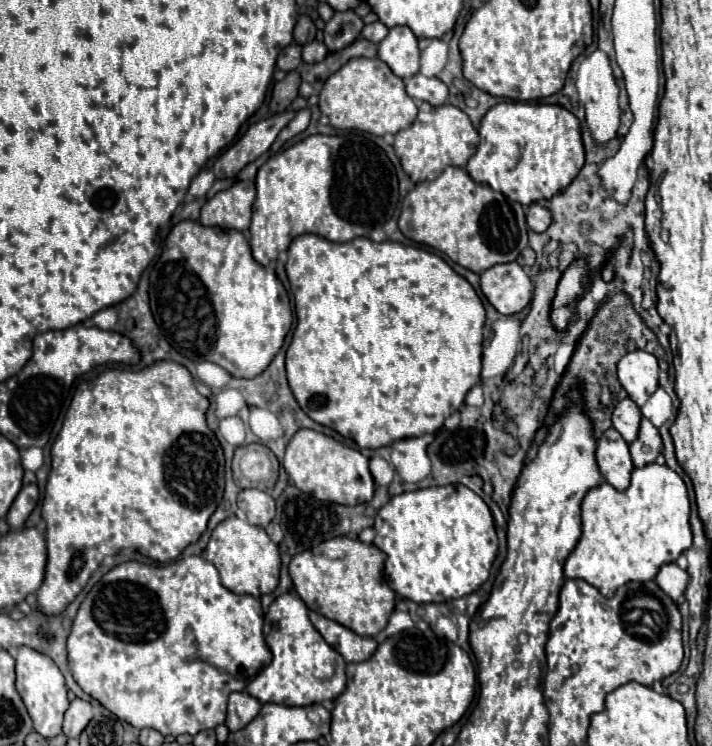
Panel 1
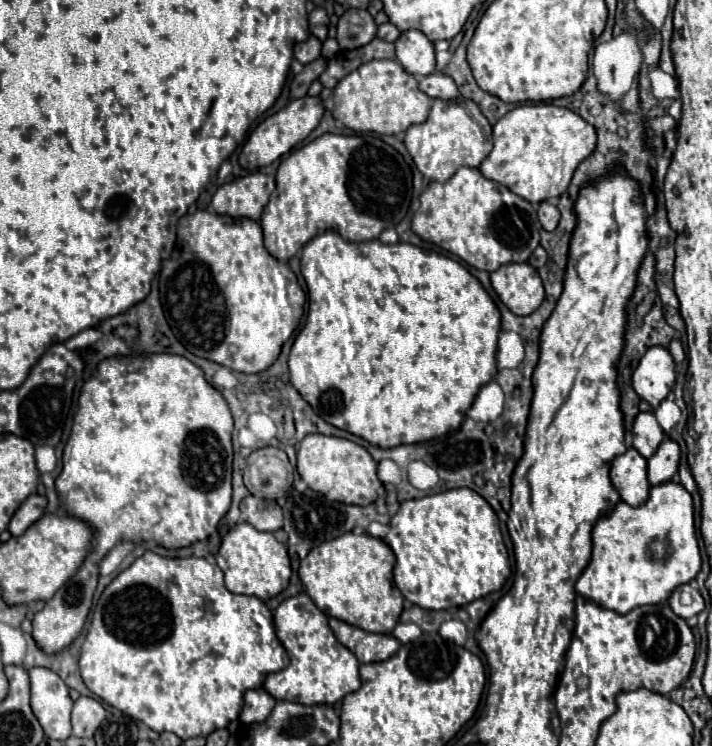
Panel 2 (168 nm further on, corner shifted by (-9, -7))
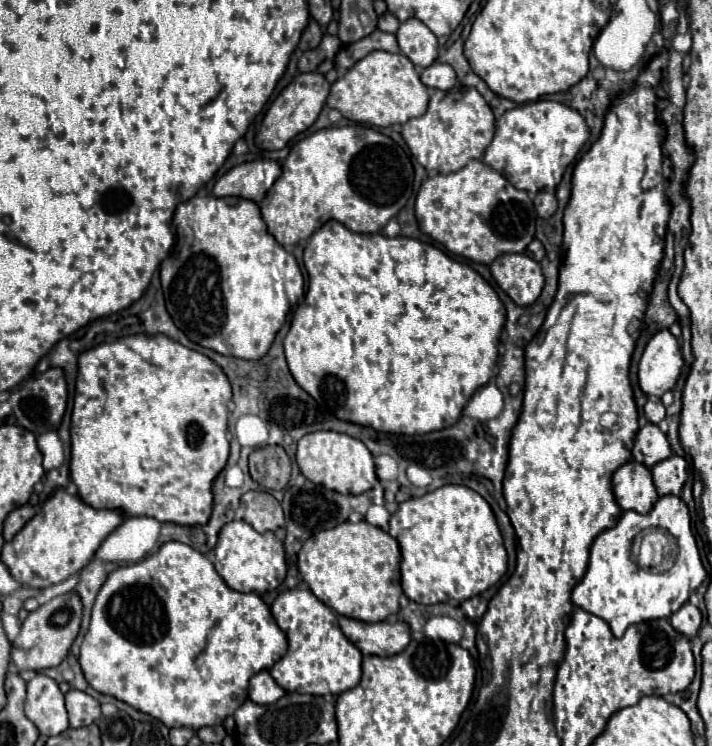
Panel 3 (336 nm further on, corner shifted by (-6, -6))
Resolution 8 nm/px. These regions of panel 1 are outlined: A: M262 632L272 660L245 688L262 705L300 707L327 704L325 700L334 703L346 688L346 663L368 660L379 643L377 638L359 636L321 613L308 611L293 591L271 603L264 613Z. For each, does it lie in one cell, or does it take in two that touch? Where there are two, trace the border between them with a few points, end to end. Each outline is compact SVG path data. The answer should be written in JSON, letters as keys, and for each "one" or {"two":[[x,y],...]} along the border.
{"A":{"two":[[308,611],[307,617],[310,623],[346,662]]}}

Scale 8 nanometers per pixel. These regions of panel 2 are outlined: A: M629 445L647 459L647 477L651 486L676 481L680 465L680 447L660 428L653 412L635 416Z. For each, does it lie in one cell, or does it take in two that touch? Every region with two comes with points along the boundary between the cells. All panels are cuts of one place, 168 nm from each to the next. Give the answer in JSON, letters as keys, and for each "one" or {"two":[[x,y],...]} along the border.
{"A":{"two":[[667,437],[661,441],[647,460]]}}

